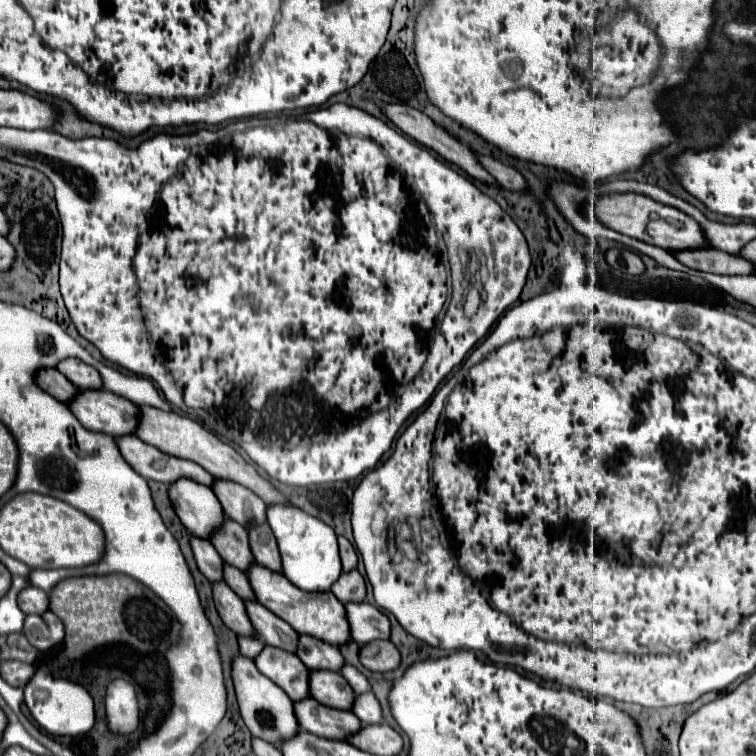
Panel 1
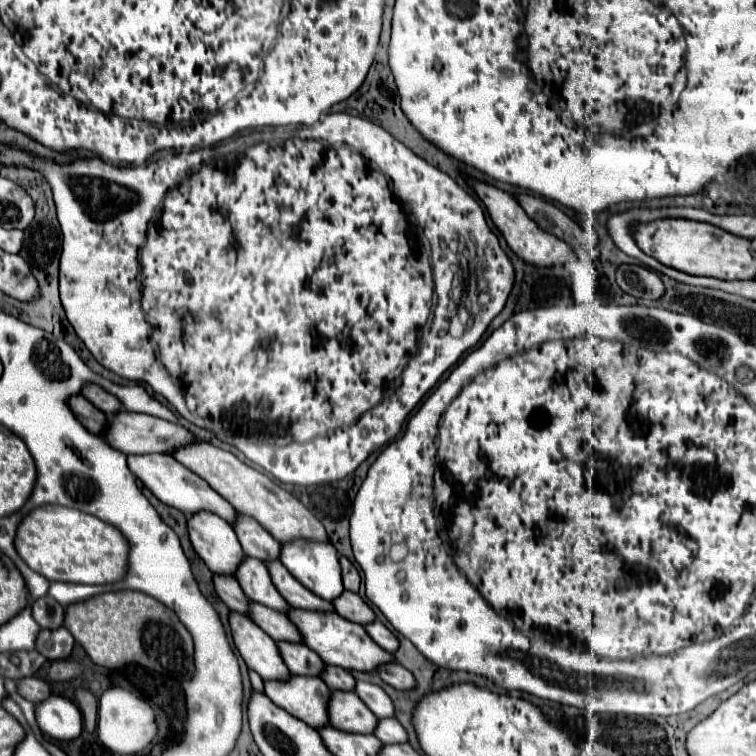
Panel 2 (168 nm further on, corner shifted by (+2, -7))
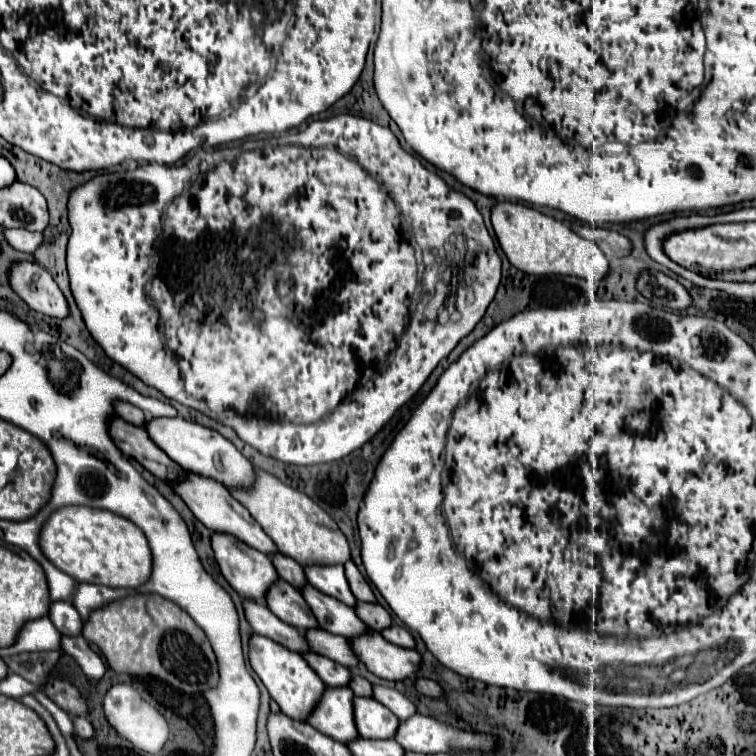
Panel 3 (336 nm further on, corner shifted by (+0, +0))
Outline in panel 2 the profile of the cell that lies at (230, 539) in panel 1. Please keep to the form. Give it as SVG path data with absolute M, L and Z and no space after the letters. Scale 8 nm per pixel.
M246 557L244 567L240 567L240 571L236 571L236 579L244 587L244 593L248 595L250 601L266 605L284 615L290 611L290 605L274 587L266 565L260 563L258 559Z

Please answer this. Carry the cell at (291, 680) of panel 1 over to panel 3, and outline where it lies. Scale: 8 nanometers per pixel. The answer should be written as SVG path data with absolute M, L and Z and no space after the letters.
M326 686L320 702L308 714L308 724L314 726L318 732L346 744L358 738L358 730L354 726L354 712L352 712L352 698L354 694L350 688L330 688Z

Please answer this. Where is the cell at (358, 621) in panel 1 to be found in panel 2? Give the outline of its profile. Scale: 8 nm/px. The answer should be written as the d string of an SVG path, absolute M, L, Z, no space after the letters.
M380 621L368 623L368 625L364 625L364 629L368 631L368 635L370 635L382 649L386 649L386 651L390 651L390 653L394 653L394 651L398 649L398 639L396 639L396 635L394 635L388 627L384 627Z

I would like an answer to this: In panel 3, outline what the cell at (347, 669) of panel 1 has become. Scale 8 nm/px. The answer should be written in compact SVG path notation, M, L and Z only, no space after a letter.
M374 686L374 698L376 698L380 704L384 704L390 712L394 712L400 720L406 720L406 718L410 718L410 716L416 712L414 704L412 704L404 694L400 694L400 692L394 690L394 688Z

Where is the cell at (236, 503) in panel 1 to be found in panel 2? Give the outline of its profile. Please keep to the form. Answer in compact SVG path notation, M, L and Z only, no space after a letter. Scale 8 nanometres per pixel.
M238 515L234 531L248 557L254 557L262 563L280 559L280 543L276 543L276 539L272 539L272 535L268 535L268 531L264 531L254 519Z

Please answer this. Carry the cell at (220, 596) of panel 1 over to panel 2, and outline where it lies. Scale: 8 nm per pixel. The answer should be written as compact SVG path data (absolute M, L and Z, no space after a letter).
M230 613L232 639L248 669L256 671L262 681L286 681L290 679L290 669L286 667L278 645L270 639L254 621L244 619L244 615Z

